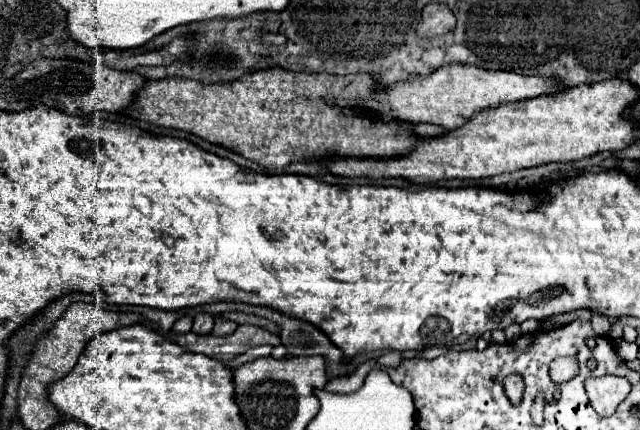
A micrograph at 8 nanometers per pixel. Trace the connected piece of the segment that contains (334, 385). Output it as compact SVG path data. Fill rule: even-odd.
M366 362L366 364L362 364L354 374L342 376L342 378L334 378L334 380L330 380L324 388L326 388L328 392L356 392L356 390L362 386L366 374L368 374L372 368L374 368L374 362Z

